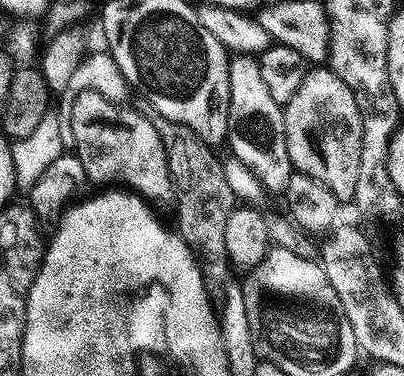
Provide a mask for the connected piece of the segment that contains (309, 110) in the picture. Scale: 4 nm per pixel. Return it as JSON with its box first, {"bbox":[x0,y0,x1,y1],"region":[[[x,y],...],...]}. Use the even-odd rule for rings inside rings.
{"bbox":[284,68,362,203],"region":[[[330,68],[307,69],[304,84],[300,84],[296,96],[292,96],[292,100],[284,107],[284,128],[291,167],[297,173],[312,176],[312,180],[320,180],[320,184],[324,184],[324,188],[328,188],[328,192],[332,192],[339,203],[353,203],[356,180],[360,180],[362,117],[352,88],[348,88],[348,84],[344,84],[344,80],[340,80],[340,76]]]}

